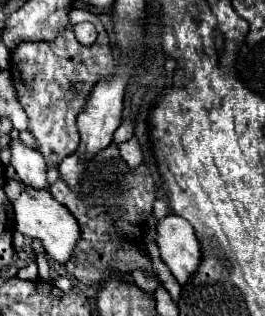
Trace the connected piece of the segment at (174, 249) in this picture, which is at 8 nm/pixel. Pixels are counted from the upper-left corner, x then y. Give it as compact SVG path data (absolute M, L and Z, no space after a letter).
M169 214L157 222L157 244L163 262L181 286L185 286L203 262L203 248L193 226L177 216Z

